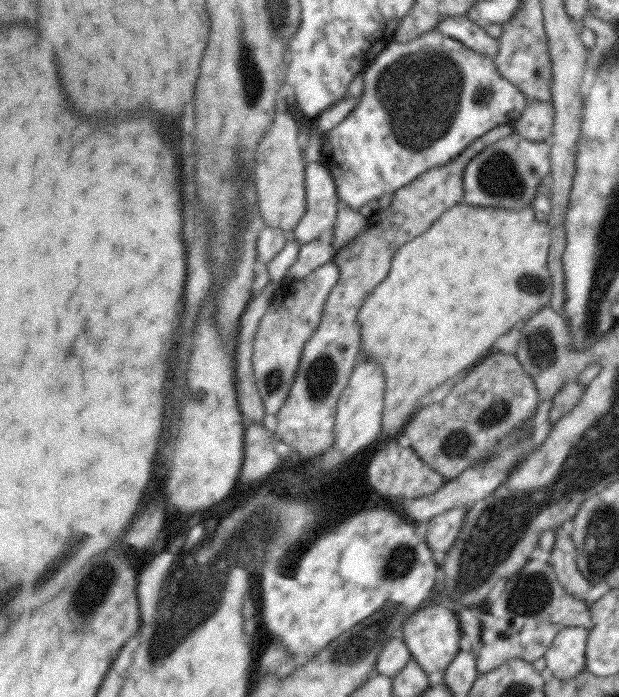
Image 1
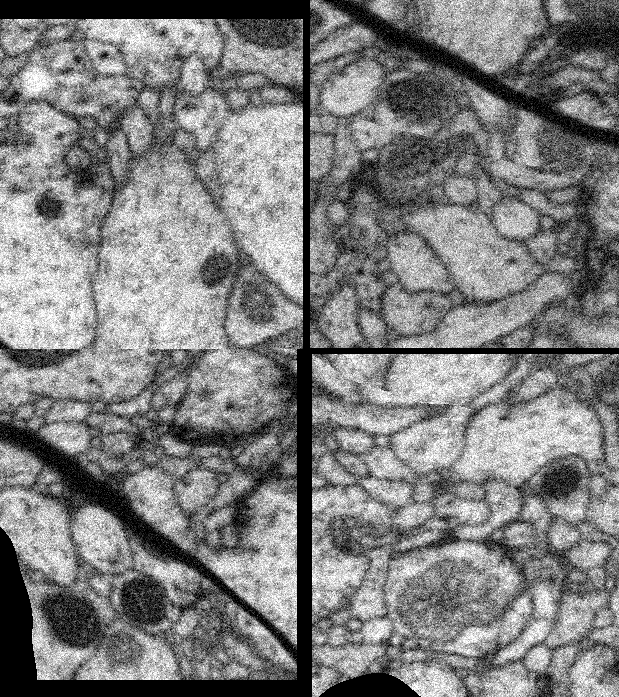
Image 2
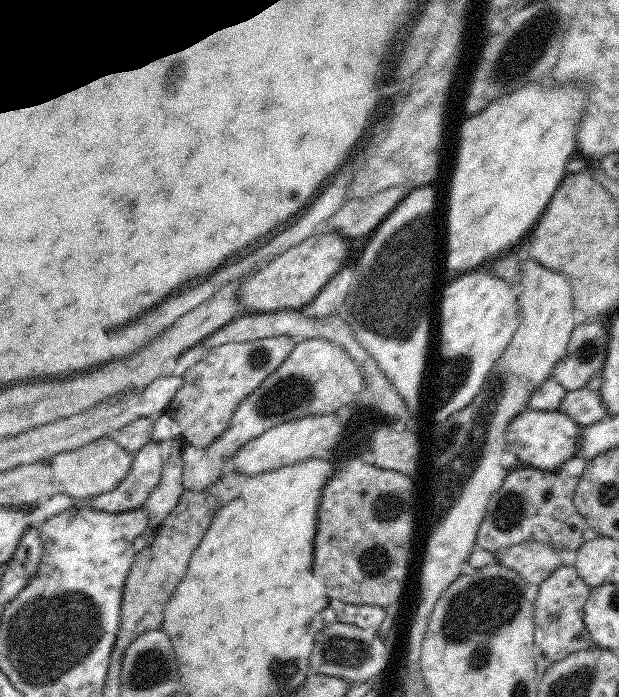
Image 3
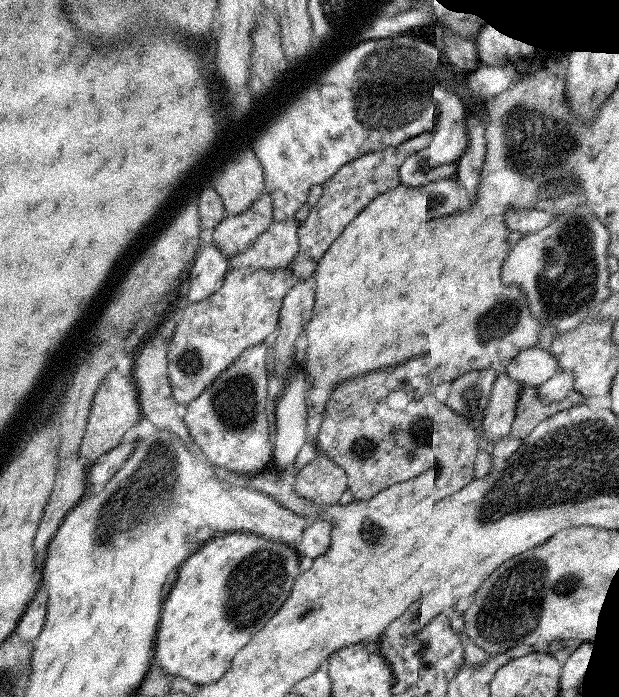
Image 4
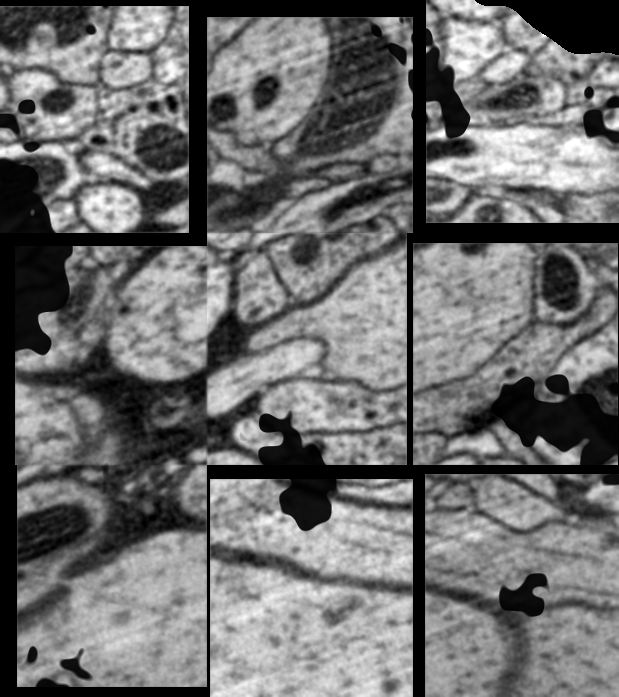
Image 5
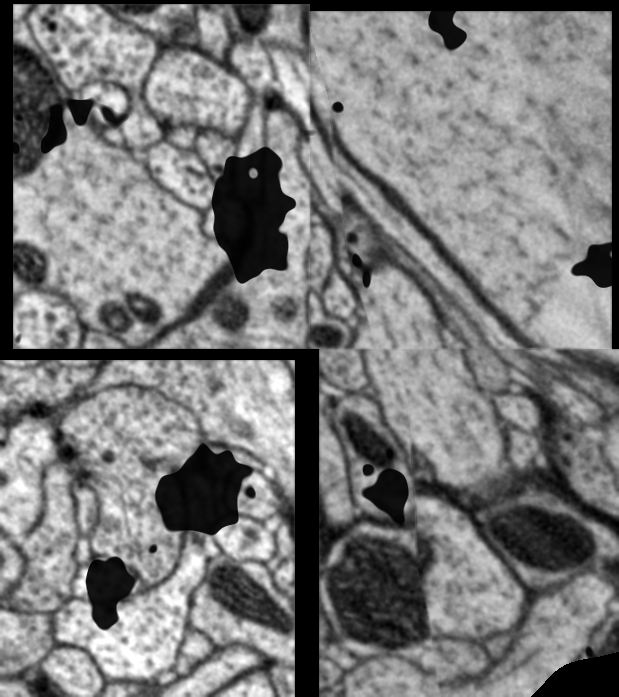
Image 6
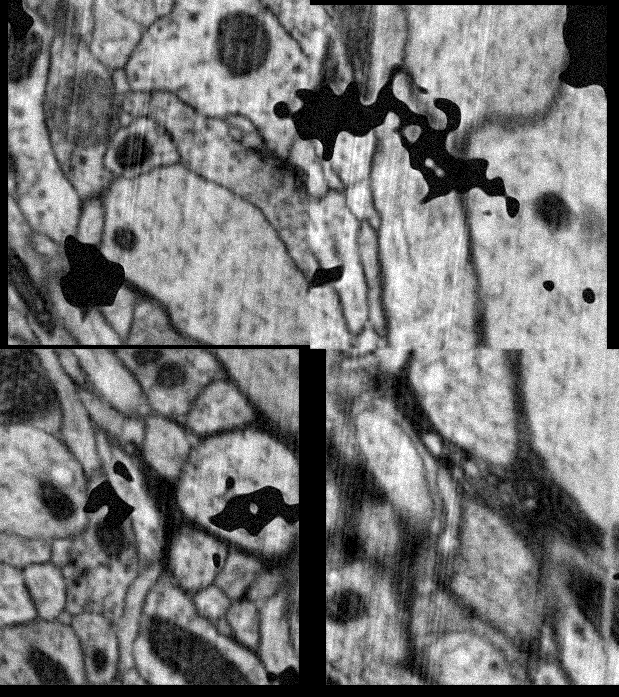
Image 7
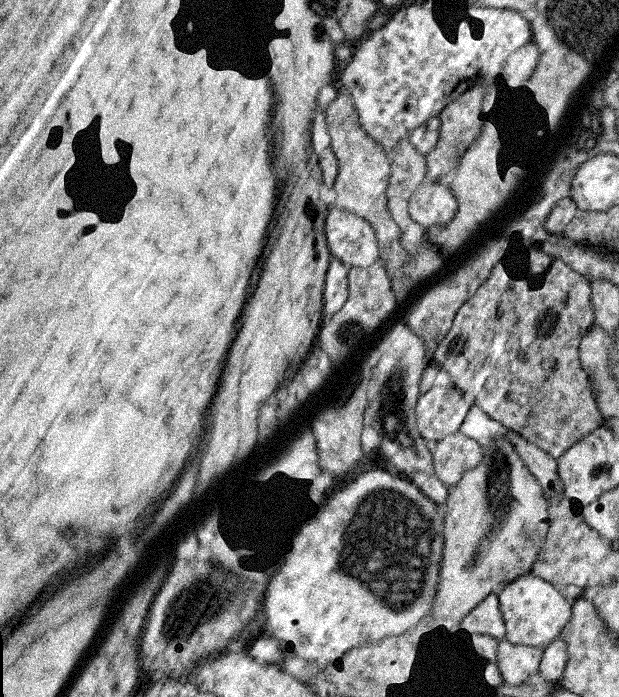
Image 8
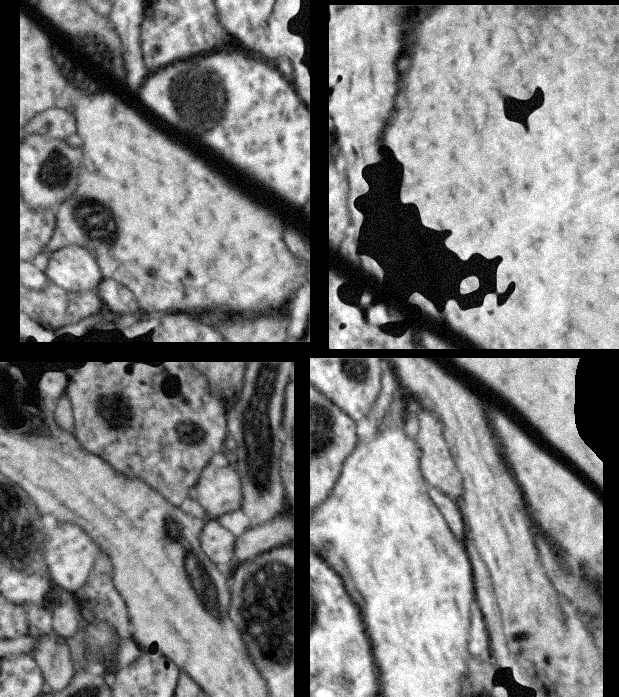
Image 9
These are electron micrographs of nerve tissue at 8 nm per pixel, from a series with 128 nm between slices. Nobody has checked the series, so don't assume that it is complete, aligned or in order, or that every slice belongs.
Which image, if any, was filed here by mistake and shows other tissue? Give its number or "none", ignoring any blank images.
2

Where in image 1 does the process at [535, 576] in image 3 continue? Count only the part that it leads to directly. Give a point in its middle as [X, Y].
[563, 558]

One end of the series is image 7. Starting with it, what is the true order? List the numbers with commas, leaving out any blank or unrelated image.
7, 5, 1, 3, 4, 9, 8, 6

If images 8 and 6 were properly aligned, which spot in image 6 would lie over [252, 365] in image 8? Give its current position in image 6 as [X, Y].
[443, 285]

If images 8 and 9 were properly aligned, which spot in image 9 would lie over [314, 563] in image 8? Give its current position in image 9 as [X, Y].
[347, 635]

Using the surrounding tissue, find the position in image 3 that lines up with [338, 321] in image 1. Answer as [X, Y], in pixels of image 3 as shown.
[214, 439]

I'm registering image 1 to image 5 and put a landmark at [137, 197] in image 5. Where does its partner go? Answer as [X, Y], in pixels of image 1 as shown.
[476, 605]

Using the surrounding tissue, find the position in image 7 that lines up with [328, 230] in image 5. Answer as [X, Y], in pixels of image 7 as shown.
[135, 374]

